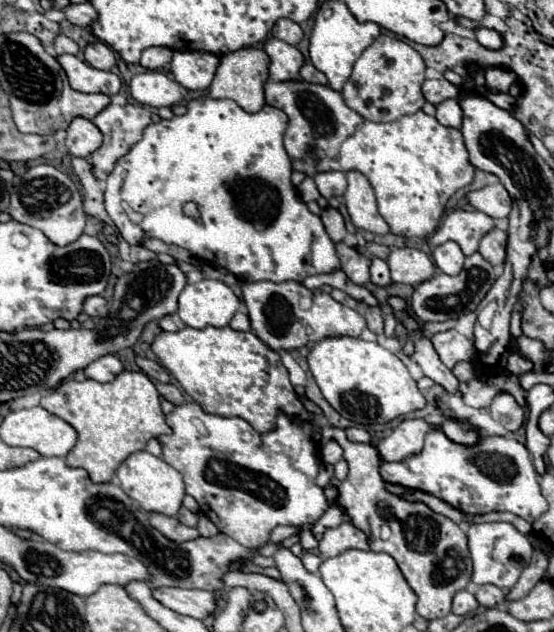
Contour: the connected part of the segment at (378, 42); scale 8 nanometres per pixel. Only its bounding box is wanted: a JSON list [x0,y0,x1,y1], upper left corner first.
[343,35,425,121]

